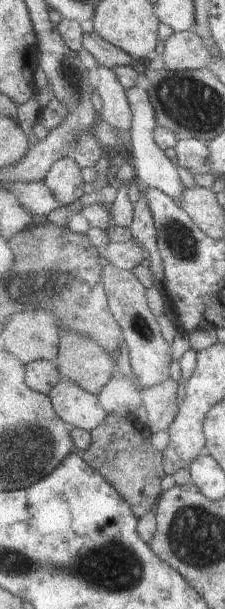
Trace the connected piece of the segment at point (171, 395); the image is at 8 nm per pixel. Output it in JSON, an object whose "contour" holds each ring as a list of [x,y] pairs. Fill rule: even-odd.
{"contour":[[[168,379],[153,387],[144,388],[144,406],[148,413],[147,425],[154,434],[170,429],[178,416],[176,398],[178,398],[178,382]]]}

